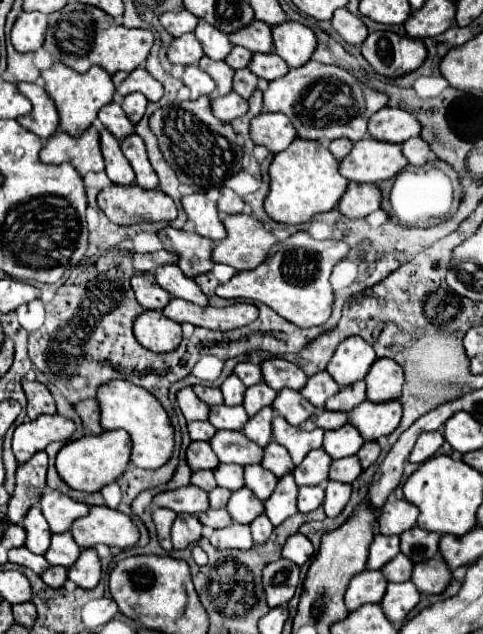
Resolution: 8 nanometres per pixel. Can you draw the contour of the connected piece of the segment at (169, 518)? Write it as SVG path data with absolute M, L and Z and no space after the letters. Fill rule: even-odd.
M158 508L154 514L154 524L156 524L156 530L158 530L158 540L160 540L160 546L170 552L172 550L172 542L170 542L170 528L172 528L172 522L176 518L176 512L168 510L168 508Z

